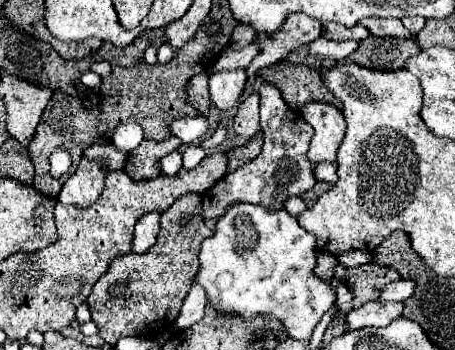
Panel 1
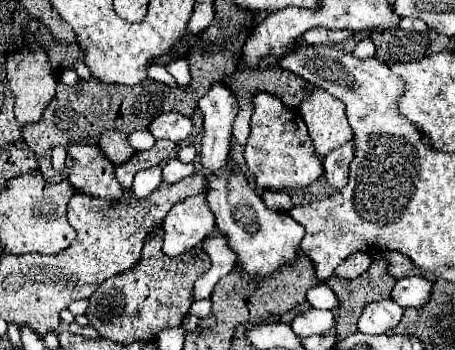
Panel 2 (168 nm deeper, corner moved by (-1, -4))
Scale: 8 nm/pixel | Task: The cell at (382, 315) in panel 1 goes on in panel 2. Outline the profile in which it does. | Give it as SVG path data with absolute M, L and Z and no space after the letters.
M376 300L364 306L358 320L358 330L364 334L386 334L392 330L404 316L404 308L394 300Z

